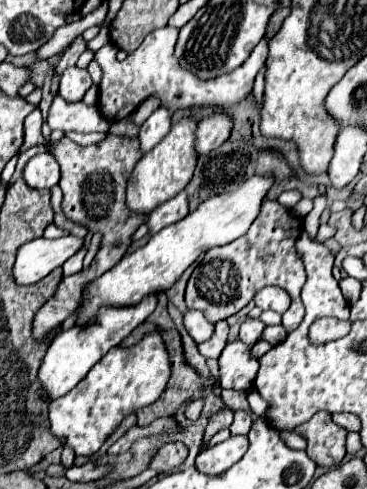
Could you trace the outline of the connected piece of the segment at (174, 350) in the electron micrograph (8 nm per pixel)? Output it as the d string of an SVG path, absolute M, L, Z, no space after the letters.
M164 332L163 340L169 341L168 349L169 355L171 355L173 373L171 373L171 379L169 379L165 393L155 403L137 411L137 425L149 425L157 417L173 415L183 403L187 403L189 399L199 395L205 387L215 383L213 377L205 379L197 373L195 367L187 365L185 357L183 357L181 337L178 333Z

